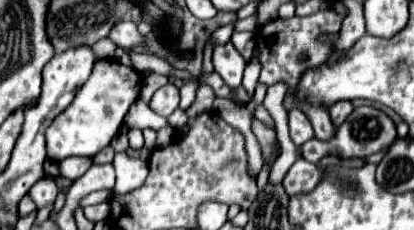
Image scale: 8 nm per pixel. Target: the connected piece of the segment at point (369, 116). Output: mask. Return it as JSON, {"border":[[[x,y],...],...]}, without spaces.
{"border":[[[358,106],[350,114],[350,118],[336,130],[336,138],[332,142],[320,142],[314,138],[312,142],[302,144],[300,152],[302,158],[312,164],[316,164],[318,160],[328,154],[336,154],[342,158],[364,158],[364,156],[370,156],[370,154],[376,154],[376,152],[388,148],[396,138],[398,138],[396,124],[392,122],[392,118],[388,114],[384,114],[382,110],[372,108],[372,106]]]}

